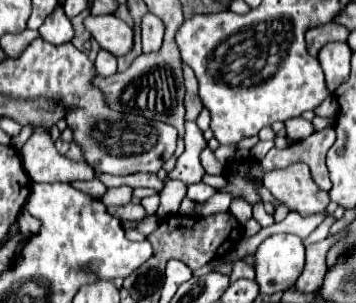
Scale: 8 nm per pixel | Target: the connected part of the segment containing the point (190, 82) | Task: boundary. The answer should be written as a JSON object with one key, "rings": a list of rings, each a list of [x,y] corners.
{"rings":[[[185,65],[183,71],[185,71],[185,109],[187,109],[187,119],[195,121],[197,115],[201,113],[201,109],[203,109],[203,103],[201,103],[201,99],[197,95],[197,79],[195,79],[191,67]]]}

